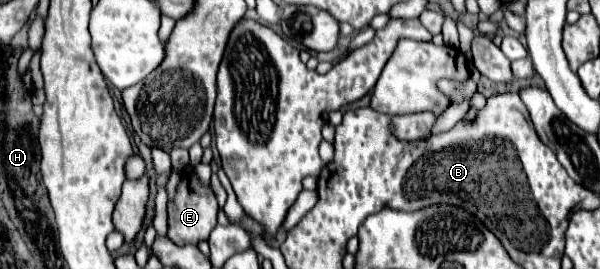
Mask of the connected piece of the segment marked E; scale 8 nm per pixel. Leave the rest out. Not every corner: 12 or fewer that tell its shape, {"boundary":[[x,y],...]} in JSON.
{"boundary":[[193,168],[167,204],[167,236],[199,244],[217,226],[217,198]]}

